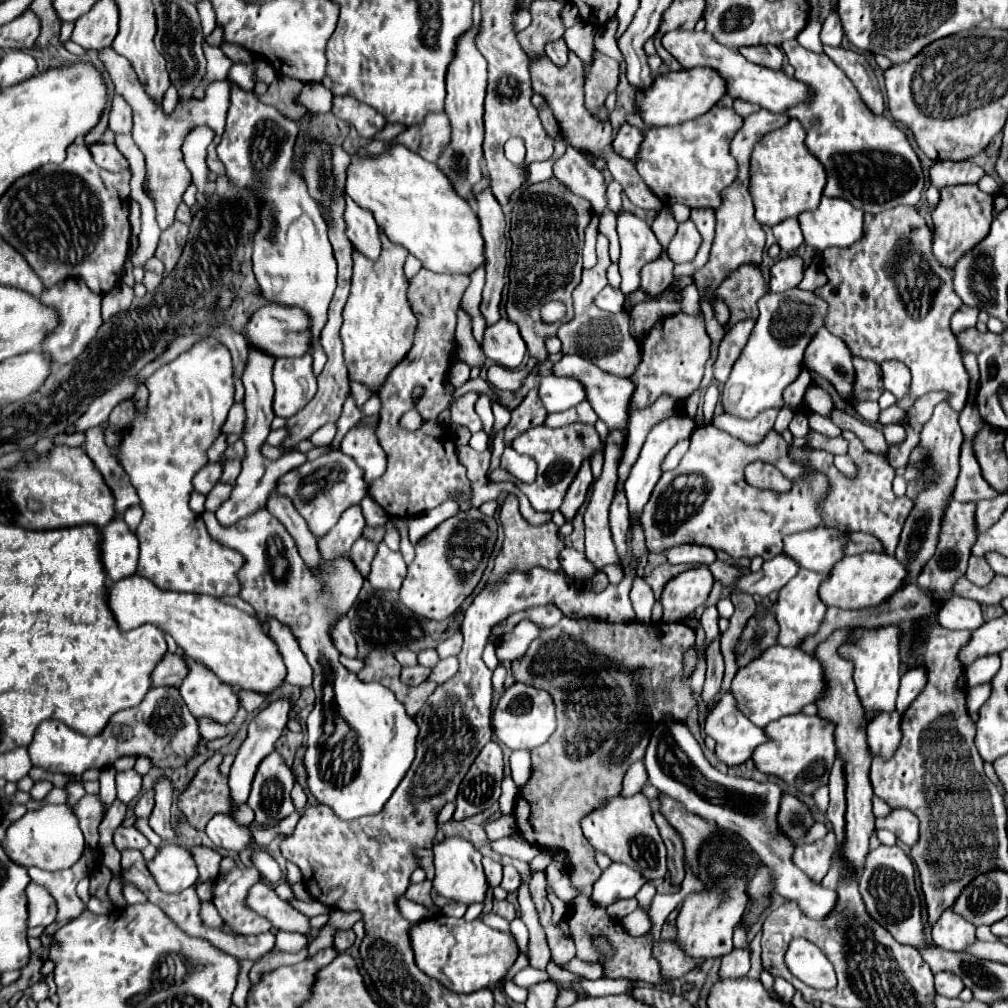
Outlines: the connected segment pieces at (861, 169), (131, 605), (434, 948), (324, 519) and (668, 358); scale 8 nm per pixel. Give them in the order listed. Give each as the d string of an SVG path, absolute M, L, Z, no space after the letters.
M795 39L785 41L781 49L795 67L795 77L815 93L809 103L791 107L787 115L803 123L807 147L827 171L823 195L843 197L853 207L873 215L897 205L917 205L925 189L925 175L907 133L885 115L871 113L849 77L825 53L807 51Z
M133 575L109 587L109 609L113 609L121 631L151 623L163 633L169 633L185 655L207 665L223 683L239 685L245 691L271 693L287 675L275 641L265 633L259 621L233 605L221 603L217 597L163 591L153 585L153 581Z
M437 915L413 925L411 943L417 967L455 993L473 993L483 987L495 987L519 957L519 947L511 933L491 929L479 919L465 921Z
M331 451L315 461L305 461L301 467L285 473L277 481L277 493L285 495L293 501L295 509L305 517L309 531L321 539L333 525L339 521L341 513L357 505L365 495L367 495L367 483L363 479L363 473L357 465L353 465L353 459L341 451Z
M679 313L665 317L657 321L641 341L641 363L631 375L631 381L637 385L631 407L649 407L661 393L673 395L681 407L685 399L699 387L705 371L705 361L711 355L711 339L705 331L703 315L691 317L687 313Z

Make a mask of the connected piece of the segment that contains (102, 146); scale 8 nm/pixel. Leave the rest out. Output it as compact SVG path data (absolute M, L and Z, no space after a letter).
M93 143L89 149L93 153L93 161L107 171L121 171L127 167L127 159L113 143Z

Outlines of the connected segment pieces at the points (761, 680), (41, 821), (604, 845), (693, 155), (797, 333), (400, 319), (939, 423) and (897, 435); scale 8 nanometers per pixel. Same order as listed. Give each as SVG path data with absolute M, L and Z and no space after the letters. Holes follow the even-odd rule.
M773 645L759 659L737 671L731 689L745 717L749 717L757 727L765 727L779 717L801 713L805 705L819 701L827 691L827 681L823 665L815 655L809 655L799 647Z
M45 805L33 813L25 813L19 821L15 821L7 829L7 839L3 843L5 853L9 859L23 867L39 867L45 871L59 871L73 867L79 858L85 841L79 829L77 815L69 805Z
M635 793L631 797L615 795L615 797L607 799L605 805L597 807L587 817L583 817L581 829L583 829L583 835L587 837L587 841L593 845L593 849L605 853L607 857L611 857L611 861L629 865L631 869L639 871L645 879L655 881L667 873L665 845L663 845L663 839L659 837L657 825L653 821L651 803L643 793ZM619 817L629 817L629 821L619 819Z
M715 105L701 117L681 125L651 127L641 143L637 171L643 183L663 203L681 201L687 207L721 207L721 191L737 179L737 163L729 151L733 137L741 129L743 119L729 107Z
M789 289L785 293L767 293L761 297L755 329L721 393L725 411L737 413L741 409L743 419L753 419L765 409L783 409L783 389L799 377L805 347L823 327L825 313L825 301L813 291Z
M381 233L383 253L377 261L369 261L359 251L353 253L353 283L351 293L343 311L341 341L345 349L345 365L349 369L351 381L359 381L377 393L387 381L393 365L409 353L413 345L413 333L417 329L417 317L407 301L409 281L405 279L403 265L407 259L407 249L389 243Z
M943 401L935 407L933 417L929 419L929 423L921 431L921 445L925 445L925 449L929 451L931 469L923 471L925 487L919 493L911 515L905 521L905 527L903 527L903 533L901 533L897 551L895 551L895 557L903 565L907 565L911 579L921 573L923 565L935 553L943 511L949 503L949 497L953 495L955 481L959 475L959 451L961 451L961 443L963 443L963 433L961 433L961 427L957 423L957 417L959 417L959 413L953 413L953 409L949 409L949 405L945 405L945 401Z
M899 423L883 425L881 431L883 431L883 435L885 435L885 439L887 439L889 445L897 445L897 443L901 443L905 439L905 427L899 425Z

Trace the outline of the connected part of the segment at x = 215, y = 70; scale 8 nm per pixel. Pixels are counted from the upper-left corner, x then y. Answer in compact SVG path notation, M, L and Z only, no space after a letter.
M203 45L205 49L205 57L207 57L207 73L205 77L201 79L201 85L195 89L193 97L195 99L203 99L205 97L205 89L209 83L213 81L219 81L219 79L227 79L227 73L231 69L231 61L223 55L223 51L219 47L209 47L209 45Z

